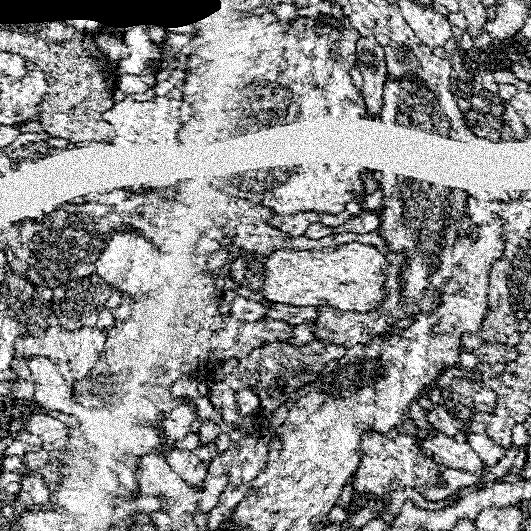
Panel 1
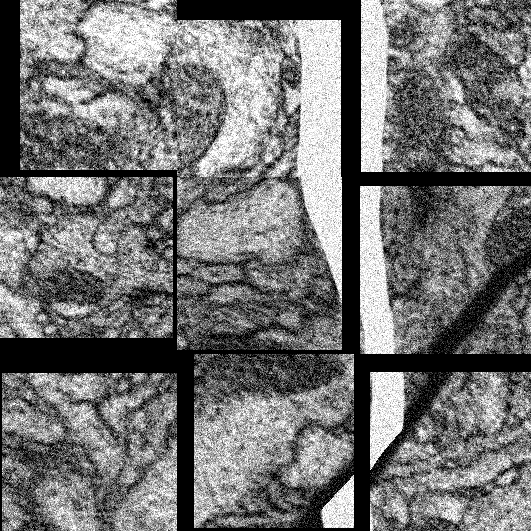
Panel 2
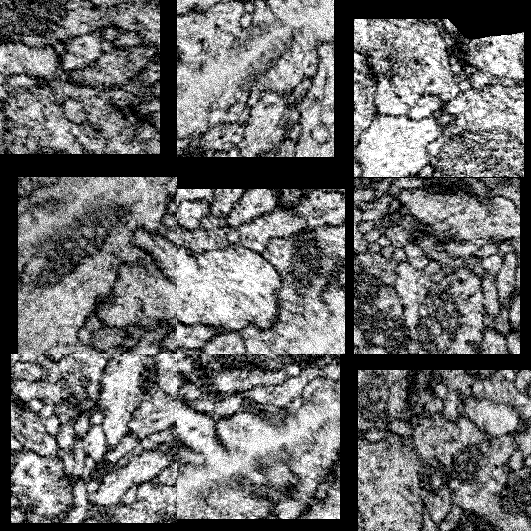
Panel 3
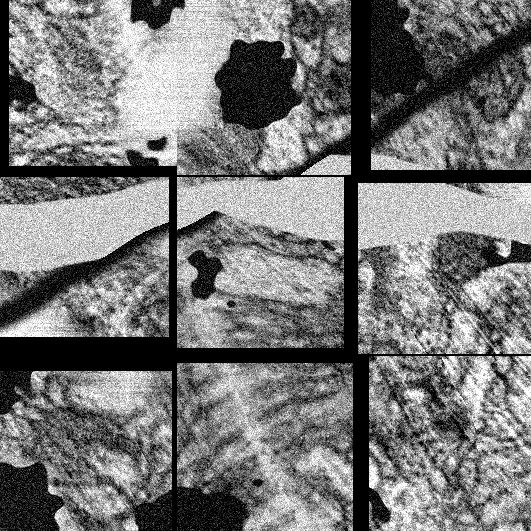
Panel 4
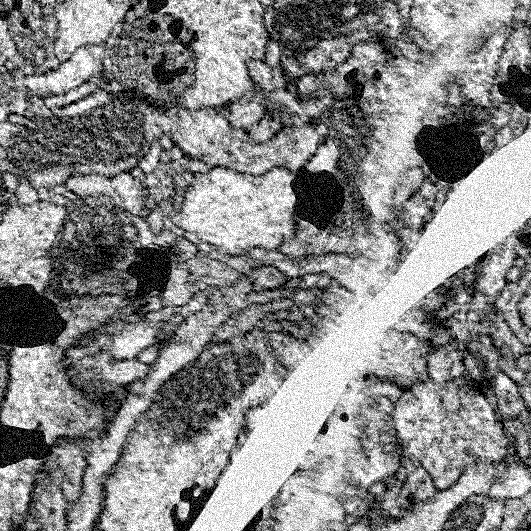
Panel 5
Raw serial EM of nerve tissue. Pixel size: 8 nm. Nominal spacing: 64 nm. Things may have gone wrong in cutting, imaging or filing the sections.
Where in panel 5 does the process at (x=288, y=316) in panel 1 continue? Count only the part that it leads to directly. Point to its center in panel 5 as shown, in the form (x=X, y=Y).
(x=267, y=278)

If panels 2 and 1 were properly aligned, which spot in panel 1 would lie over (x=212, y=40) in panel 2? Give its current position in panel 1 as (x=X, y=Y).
(x=264, y=44)

